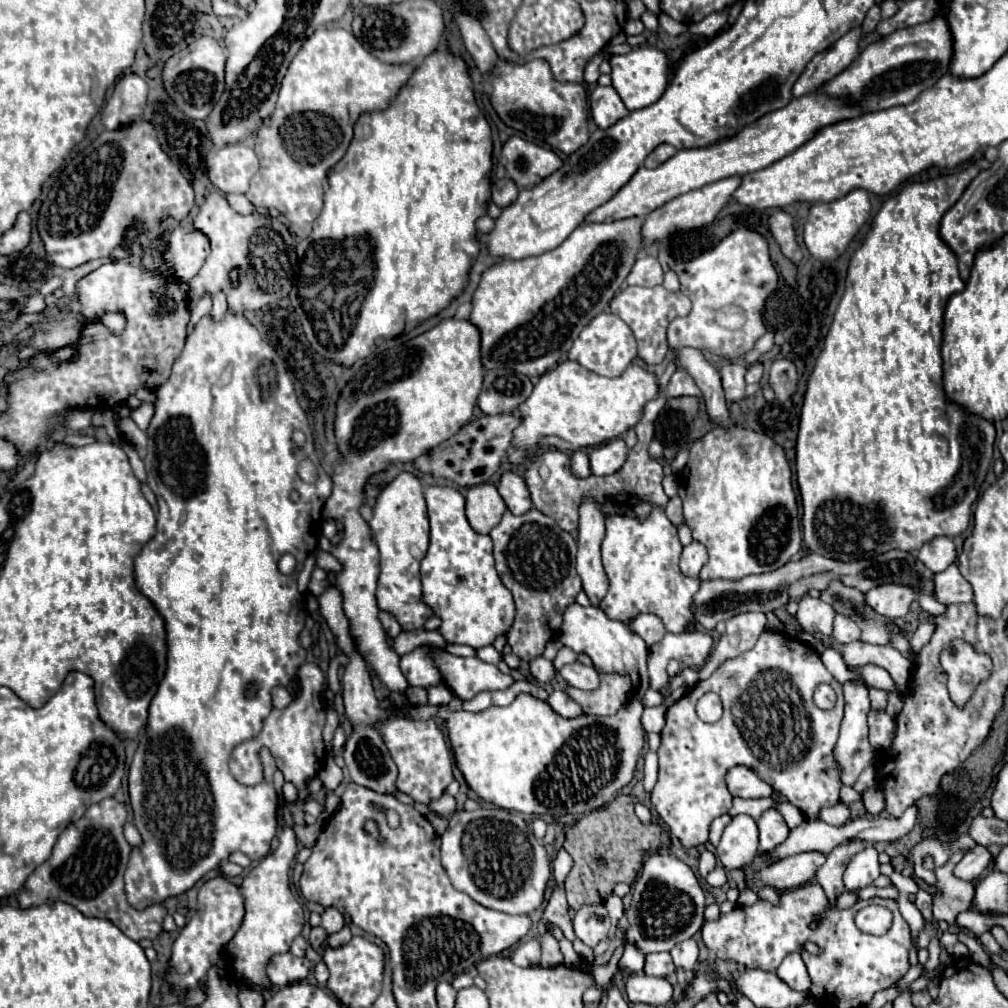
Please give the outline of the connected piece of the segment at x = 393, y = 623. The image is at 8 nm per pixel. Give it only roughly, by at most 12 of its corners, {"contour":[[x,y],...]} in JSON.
{"contour":[[381,611],[379,619],[391,637],[401,633],[401,625],[391,613]]}

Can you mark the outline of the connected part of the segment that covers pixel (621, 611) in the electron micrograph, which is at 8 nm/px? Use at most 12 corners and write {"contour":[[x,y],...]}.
{"contour":[[663,507],[607,515],[607,617],[657,615],[669,633],[695,621],[699,577]]}

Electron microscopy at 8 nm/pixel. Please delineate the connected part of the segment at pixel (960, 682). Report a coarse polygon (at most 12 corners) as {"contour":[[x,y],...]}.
{"contour":[[961,641],[941,665],[957,705],[991,673],[991,659]]}

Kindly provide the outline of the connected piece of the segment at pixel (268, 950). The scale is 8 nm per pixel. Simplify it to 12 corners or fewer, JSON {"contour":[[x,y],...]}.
{"contour":[[293,829],[241,881],[245,917],[227,943],[237,981],[269,985],[303,909],[289,887]]}

